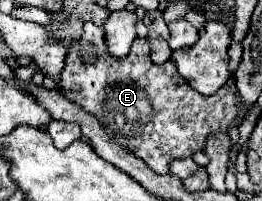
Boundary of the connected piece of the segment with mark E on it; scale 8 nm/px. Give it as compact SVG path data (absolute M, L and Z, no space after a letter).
M91 20L83 24L83 36L69 48L63 88L85 112L99 118L117 144L137 154L155 174L171 174L171 160L205 150L211 134L227 134L231 126L243 122L243 102L231 84L221 86L213 96L191 90L171 60L161 66L151 62L147 38L133 42L133 56L115 58L107 52L103 28Z

